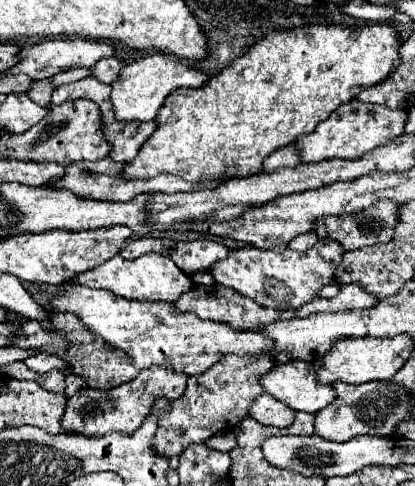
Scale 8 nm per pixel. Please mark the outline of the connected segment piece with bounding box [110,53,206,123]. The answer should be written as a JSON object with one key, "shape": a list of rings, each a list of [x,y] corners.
{"shape":[[[148,55],[142,57],[140,61],[134,61],[130,65],[126,65],[118,79],[112,83],[112,93],[110,93],[110,101],[112,101],[112,111],[116,121],[136,121],[136,123],[146,123],[152,121],[158,113],[158,109],[162,107],[164,99],[180,89],[180,87],[200,87],[206,81],[206,75],[194,67],[190,67],[188,63],[170,57],[170,55]]]}

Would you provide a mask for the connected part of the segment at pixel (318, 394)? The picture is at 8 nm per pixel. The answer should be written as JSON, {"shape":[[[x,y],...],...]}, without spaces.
{"shape":[[[290,361],[274,365],[270,373],[258,377],[260,385],[278,401],[286,403],[294,411],[316,413],[334,401],[332,385],[318,385],[314,365],[308,361]]]}

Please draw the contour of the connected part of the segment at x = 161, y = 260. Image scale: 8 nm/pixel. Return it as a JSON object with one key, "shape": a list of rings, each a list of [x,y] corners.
{"shape":[[[146,253],[132,261],[114,255],[110,261],[86,273],[80,273],[78,277],[74,277],[74,281],[86,287],[108,289],[126,299],[144,299],[144,301],[176,301],[182,293],[186,293],[186,289],[192,289],[190,277],[186,277],[170,257],[158,253]]]}

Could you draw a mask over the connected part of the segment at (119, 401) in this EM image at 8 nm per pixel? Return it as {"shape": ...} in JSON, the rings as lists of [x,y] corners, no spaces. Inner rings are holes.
{"shape":[[[170,365],[166,367],[150,367],[146,371],[140,371],[134,381],[122,383],[110,391],[98,391],[98,389],[82,389],[82,393],[76,393],[66,401],[66,413],[62,415],[62,431],[74,433],[74,435],[88,435],[88,437],[102,437],[110,431],[118,433],[134,433],[148,415],[152,403],[158,397],[178,399],[186,389],[188,375],[174,371]]]}

